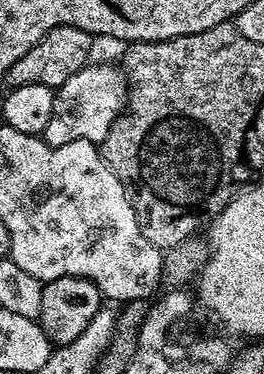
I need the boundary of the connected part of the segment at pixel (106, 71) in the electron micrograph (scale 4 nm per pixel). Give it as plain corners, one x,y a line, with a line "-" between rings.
88,64
76,76
68,76
64,84
57,87
54,96
54,115
52,120
48,120
48,128
40,135
49,146
59,146
68,144
72,140
88,140
95,144
101,144
108,136
112,124
118,119
119,114
126,108
126,95
128,87
126,85
126,75
117,65
114,66
94,66

